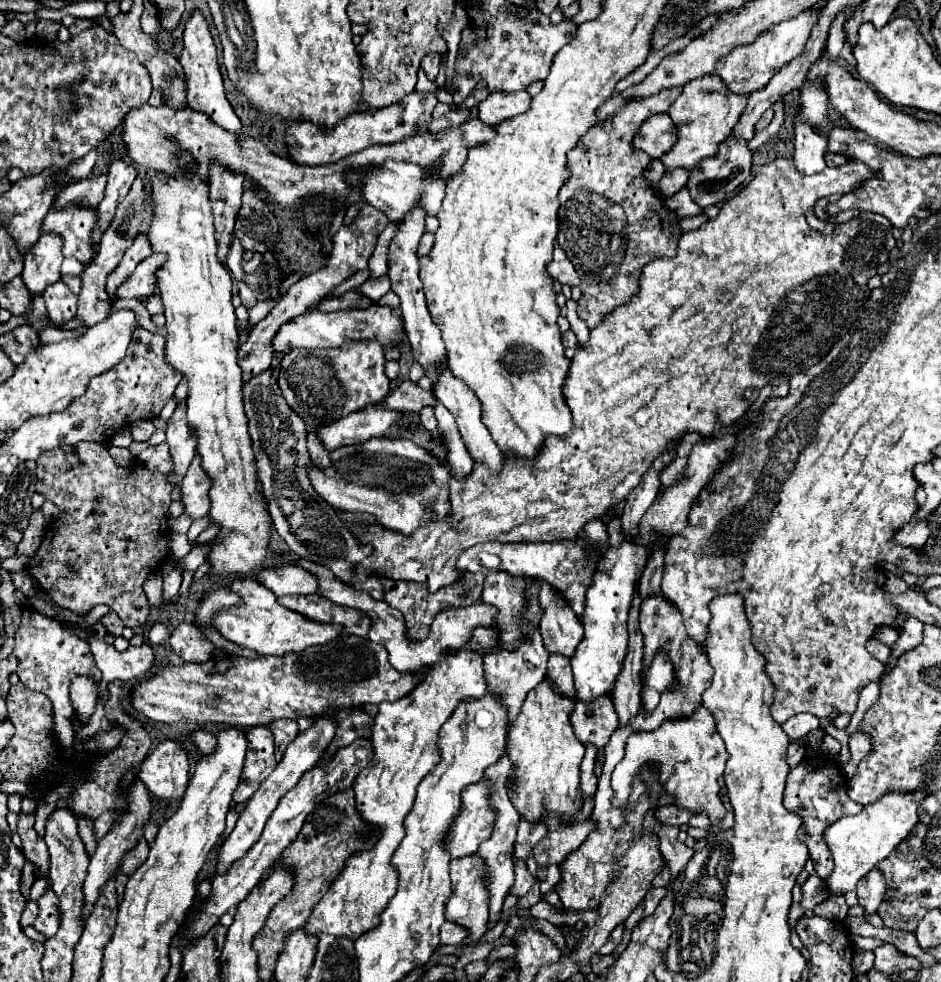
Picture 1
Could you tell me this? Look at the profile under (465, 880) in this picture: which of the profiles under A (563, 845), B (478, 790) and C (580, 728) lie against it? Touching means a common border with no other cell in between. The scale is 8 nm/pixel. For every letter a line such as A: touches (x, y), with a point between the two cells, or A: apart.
A: apart
B: touches (463, 856)
C: apart

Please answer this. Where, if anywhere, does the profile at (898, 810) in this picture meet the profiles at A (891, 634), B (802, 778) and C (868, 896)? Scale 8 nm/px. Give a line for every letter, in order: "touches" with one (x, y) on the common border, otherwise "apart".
A: apart
B: touches (826, 841)
C: touches (864, 876)

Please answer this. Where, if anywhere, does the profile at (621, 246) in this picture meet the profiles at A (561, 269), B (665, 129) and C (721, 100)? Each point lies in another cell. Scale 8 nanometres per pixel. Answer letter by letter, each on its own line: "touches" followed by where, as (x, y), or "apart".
A: touches (570, 262)
B: touches (638, 131)
C: touches (675, 98)

